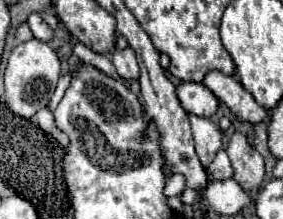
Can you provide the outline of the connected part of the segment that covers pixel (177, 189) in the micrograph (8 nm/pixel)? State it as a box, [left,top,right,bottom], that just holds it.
[165,173,185,197]

